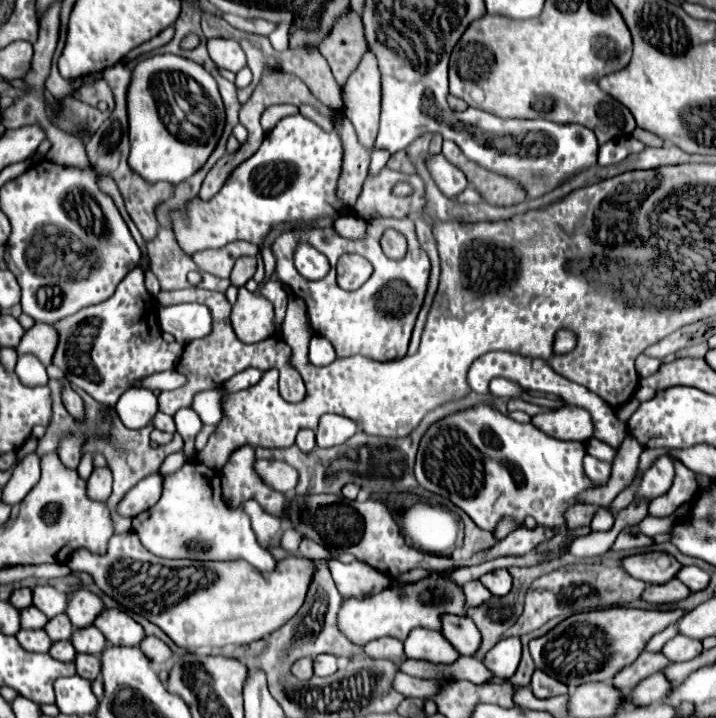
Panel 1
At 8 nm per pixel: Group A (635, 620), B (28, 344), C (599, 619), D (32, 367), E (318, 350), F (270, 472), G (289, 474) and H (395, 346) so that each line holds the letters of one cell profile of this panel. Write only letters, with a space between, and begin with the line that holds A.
A C
B
D
E
F G
H

